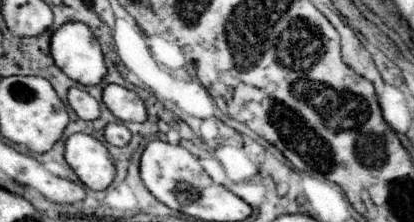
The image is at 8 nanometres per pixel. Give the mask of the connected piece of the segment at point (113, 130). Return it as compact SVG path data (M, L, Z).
M109 123L103 131L105 135L105 141L111 143L111 145L117 145L117 147L123 147L129 143L131 139L131 131L123 125L123 123Z

